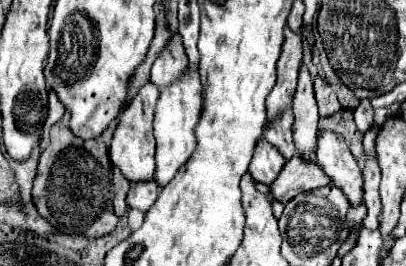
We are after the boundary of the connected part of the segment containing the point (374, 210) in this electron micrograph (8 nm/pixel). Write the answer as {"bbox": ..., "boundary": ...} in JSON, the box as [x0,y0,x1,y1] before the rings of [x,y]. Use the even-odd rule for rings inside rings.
{"bbox":[362,157,380,229],"boundary":[[[368,157],[362,167],[364,175],[364,201],[368,207],[368,215],[364,219],[366,229],[376,229],[380,223],[380,195],[378,195],[378,185],[380,185],[380,167],[376,157]]]}

